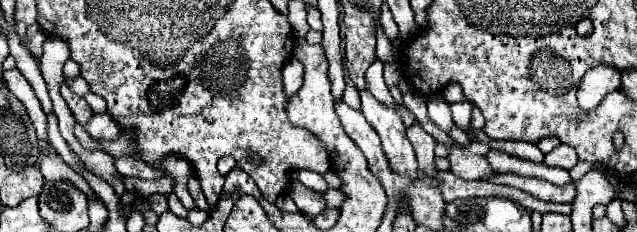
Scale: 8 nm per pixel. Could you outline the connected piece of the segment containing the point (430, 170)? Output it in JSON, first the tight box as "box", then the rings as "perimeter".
{"box":[406,124,436,176],"perimeter":[[[414,124],[406,130],[408,140],[414,146],[416,152],[416,160],[422,172],[426,172],[428,176],[436,176],[436,166],[434,166],[434,148],[436,148],[436,140],[430,138],[424,128],[420,124]]]}

